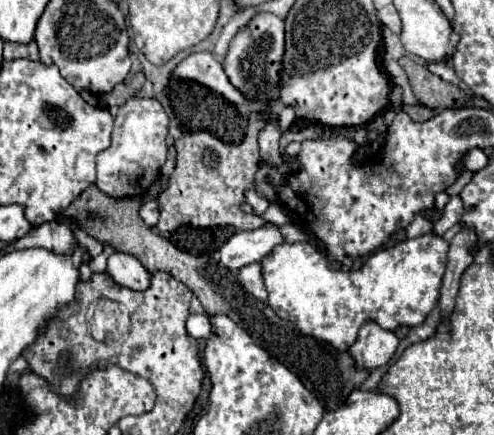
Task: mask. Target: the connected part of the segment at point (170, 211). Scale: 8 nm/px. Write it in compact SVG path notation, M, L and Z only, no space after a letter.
M251 114L249 128L241 144L221 142L217 136L207 132L185 134L175 142L177 166L169 178L167 190L159 194L161 218L157 228L161 232L173 232L183 224L191 224L197 228L233 226L237 230L255 230L267 224L267 220L263 220L261 216L241 212L245 190L253 188L253 176L259 168L257 134L263 122L263 114Z

